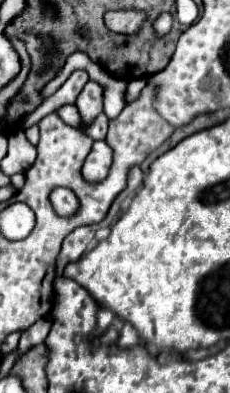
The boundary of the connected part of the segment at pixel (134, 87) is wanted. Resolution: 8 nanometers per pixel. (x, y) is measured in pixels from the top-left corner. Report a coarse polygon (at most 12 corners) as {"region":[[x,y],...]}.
{"region":[[134,79],[124,93],[126,103],[136,101],[146,79]]}

